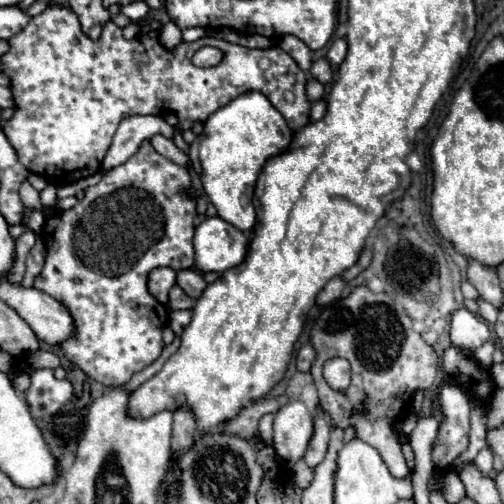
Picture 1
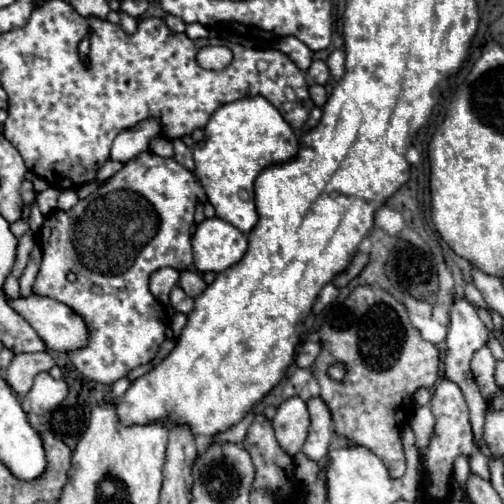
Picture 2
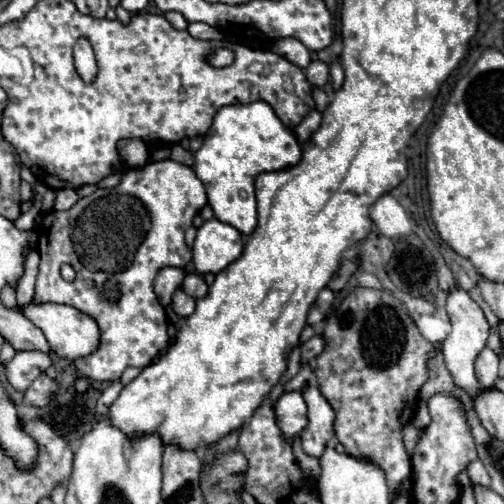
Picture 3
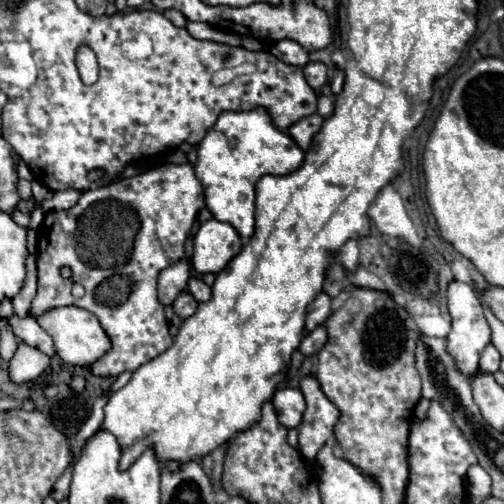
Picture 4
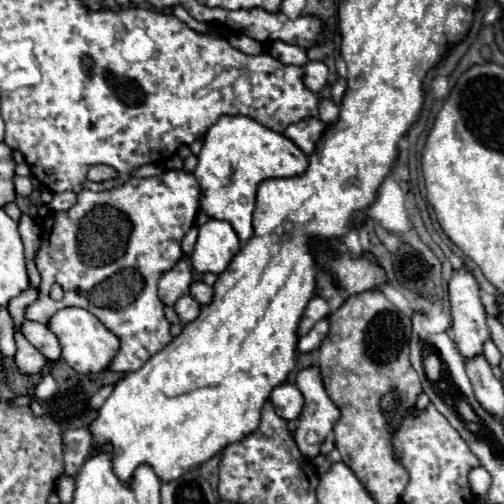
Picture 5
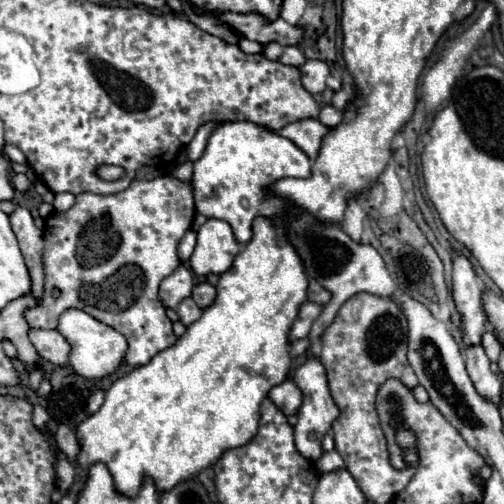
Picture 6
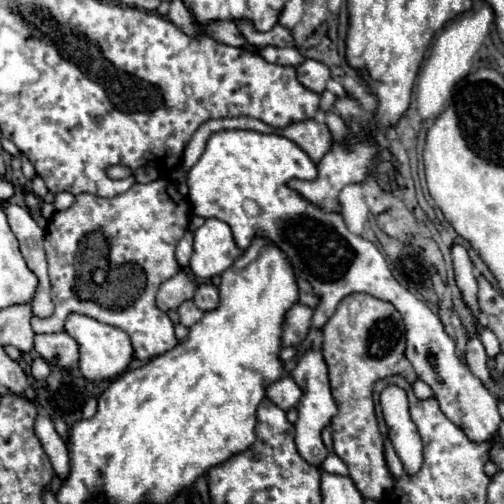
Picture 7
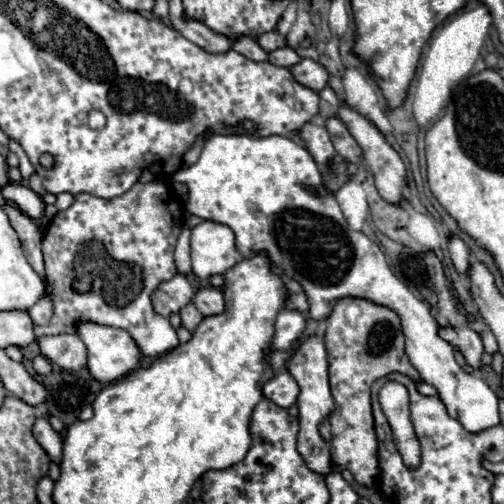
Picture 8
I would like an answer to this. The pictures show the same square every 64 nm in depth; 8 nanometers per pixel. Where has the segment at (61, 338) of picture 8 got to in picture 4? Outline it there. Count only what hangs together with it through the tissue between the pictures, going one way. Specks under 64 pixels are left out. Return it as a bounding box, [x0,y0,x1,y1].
[8,314,56,356]

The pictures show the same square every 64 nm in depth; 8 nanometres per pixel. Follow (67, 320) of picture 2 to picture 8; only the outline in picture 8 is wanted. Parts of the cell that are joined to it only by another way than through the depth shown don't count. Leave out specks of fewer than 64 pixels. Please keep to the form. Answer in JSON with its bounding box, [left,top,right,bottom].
[74,320,140,382]

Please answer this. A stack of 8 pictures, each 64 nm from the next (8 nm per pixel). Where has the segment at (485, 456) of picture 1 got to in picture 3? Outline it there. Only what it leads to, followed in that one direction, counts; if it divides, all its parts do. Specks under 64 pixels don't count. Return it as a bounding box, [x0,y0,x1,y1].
[468,460,490,486]

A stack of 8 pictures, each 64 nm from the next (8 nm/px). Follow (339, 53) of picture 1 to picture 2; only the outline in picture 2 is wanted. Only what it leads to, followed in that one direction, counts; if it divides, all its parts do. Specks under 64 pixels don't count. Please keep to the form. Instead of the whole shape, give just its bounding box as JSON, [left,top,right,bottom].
[326,48,344,80]

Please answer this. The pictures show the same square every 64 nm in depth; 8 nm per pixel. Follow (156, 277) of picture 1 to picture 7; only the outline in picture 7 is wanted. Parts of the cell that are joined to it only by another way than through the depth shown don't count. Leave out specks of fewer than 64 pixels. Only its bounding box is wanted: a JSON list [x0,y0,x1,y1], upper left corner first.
[156,270,196,312]

